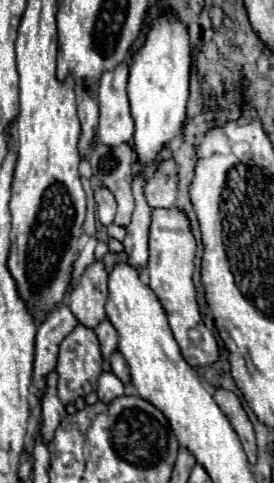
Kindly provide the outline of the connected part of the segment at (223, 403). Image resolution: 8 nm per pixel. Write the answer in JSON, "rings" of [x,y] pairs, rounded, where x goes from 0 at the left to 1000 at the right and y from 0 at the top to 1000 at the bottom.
{"rings":[[[792,803],[785,816],[777,816],[792,841],[821,853],[821,861],[836,865],[843,882],[858,886],[858,894],[872,899],[880,907],[880,919],[887,919],[887,932],[909,948],[909,961],[923,965],[931,952],[938,952],[938,919],[931,919],[931,890],[923,890],[923,878],[909,874],[872,824],[843,812],[843,807],[821,807],[821,803]]]}

